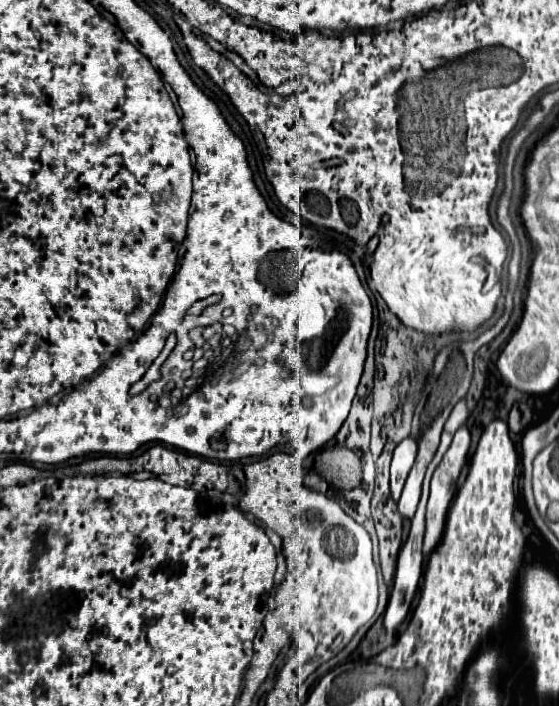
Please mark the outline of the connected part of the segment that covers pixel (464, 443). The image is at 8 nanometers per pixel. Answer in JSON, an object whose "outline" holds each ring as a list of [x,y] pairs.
{"outline":[[[461,427],[455,433],[453,443],[451,443],[449,451],[445,453],[443,461],[439,463],[439,467],[433,473],[431,495],[429,495],[427,513],[425,513],[425,525],[427,525],[425,539],[423,539],[423,553],[425,555],[429,555],[435,549],[435,545],[439,543],[439,539],[443,535],[445,515],[447,515],[449,503],[455,495],[455,483],[461,473],[461,467],[467,462],[469,443],[471,443],[469,429]]]}

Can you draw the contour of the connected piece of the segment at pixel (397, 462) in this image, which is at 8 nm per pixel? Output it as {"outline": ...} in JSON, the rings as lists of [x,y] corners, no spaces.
{"outline":[[[411,437],[401,441],[393,451],[393,461],[391,461],[391,499],[393,501],[399,501],[401,497],[401,489],[413,467],[415,455],[417,455],[417,441]]]}

